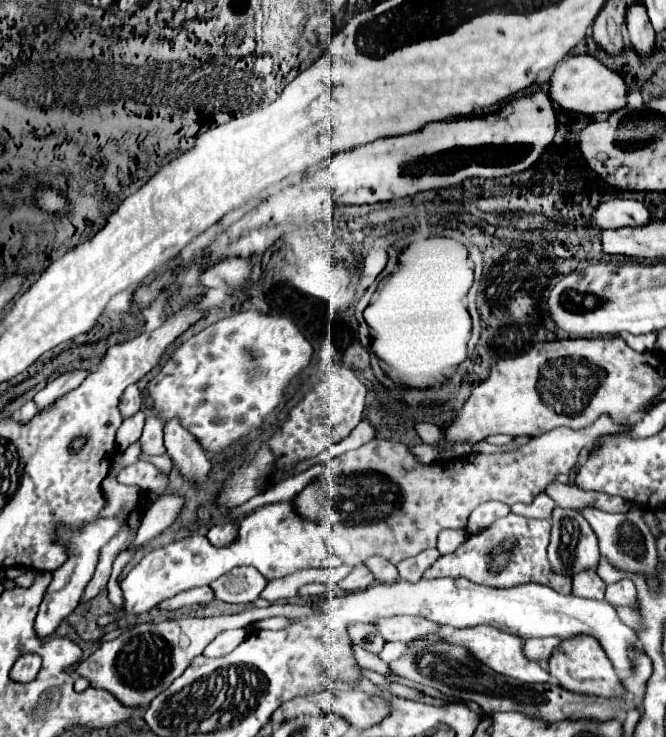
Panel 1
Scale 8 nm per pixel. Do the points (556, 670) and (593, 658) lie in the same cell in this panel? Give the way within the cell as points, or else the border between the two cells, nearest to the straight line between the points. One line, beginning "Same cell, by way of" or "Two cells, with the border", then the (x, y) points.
Same cell, by way of (562, 668), (567, 662)

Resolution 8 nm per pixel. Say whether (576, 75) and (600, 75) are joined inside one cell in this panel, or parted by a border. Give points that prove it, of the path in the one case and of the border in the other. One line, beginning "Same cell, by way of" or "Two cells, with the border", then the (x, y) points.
Same cell, by way of (588, 75)

